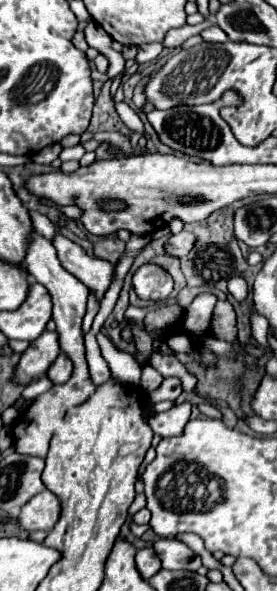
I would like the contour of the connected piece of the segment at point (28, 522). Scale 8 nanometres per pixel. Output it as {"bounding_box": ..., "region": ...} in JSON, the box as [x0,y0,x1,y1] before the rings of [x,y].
{"bounding_box":[18,491,62,531],"region":[[[44,491],[44,493],[32,497],[20,509],[18,523],[26,531],[38,531],[38,529],[40,531],[50,531],[58,523],[60,511],[62,511],[60,499],[54,493]]]}

